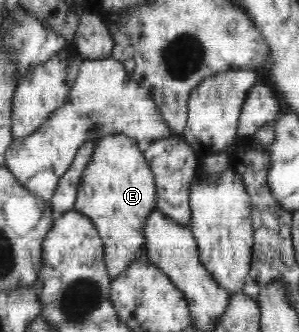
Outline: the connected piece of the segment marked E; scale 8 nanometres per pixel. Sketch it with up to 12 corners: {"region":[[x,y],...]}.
{"region":[[135,139],[94,141],[74,209],[115,280],[143,254],[154,174]]}

